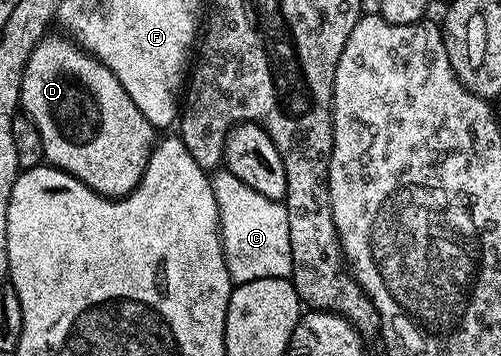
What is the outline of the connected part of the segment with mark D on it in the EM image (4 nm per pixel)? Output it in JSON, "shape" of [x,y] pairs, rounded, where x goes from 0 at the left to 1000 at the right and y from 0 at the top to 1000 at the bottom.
{"shape":[[[90,98],[68,132],[40,213],[40,306],[68,346],[84,390],[88,449],[126,486],[152,497],[186,537],[226,559],[248,553],[271,528],[295,466],[307,416],[307,357],[275,312],[267,278],[251,267],[228,199],[170,143],[150,112]]]}

